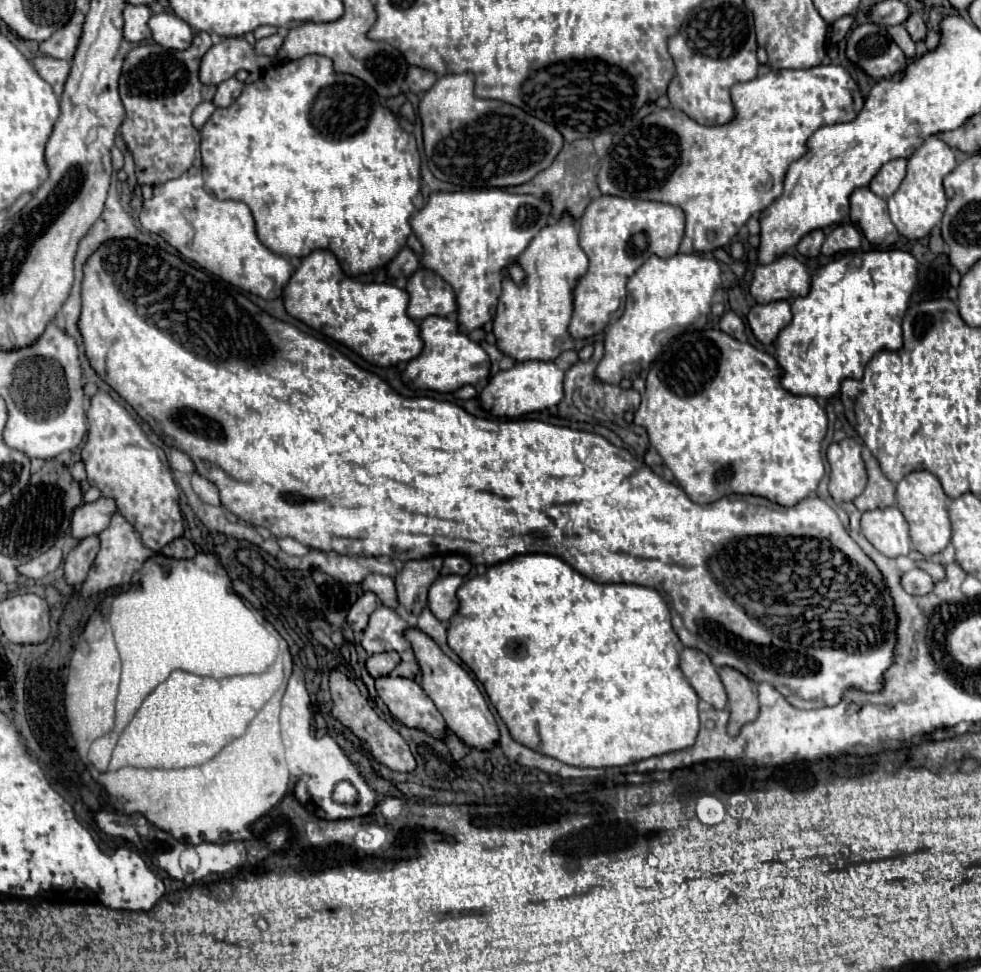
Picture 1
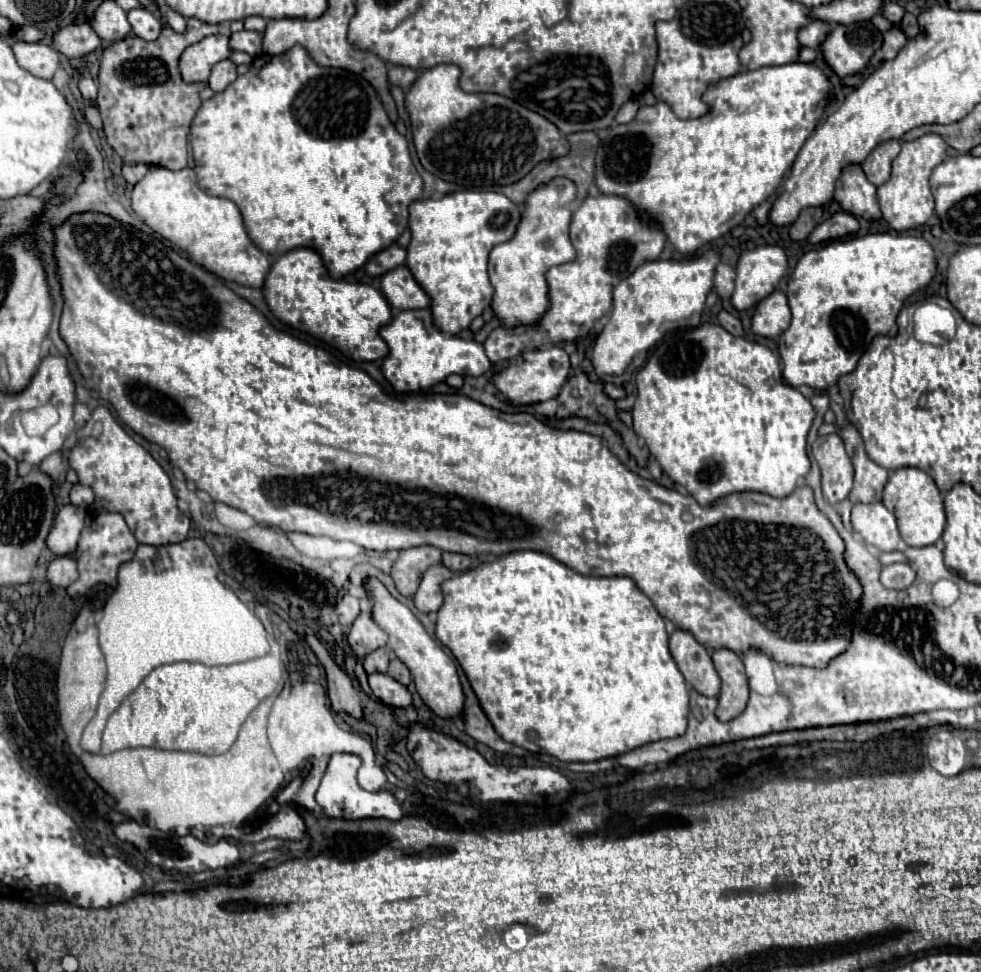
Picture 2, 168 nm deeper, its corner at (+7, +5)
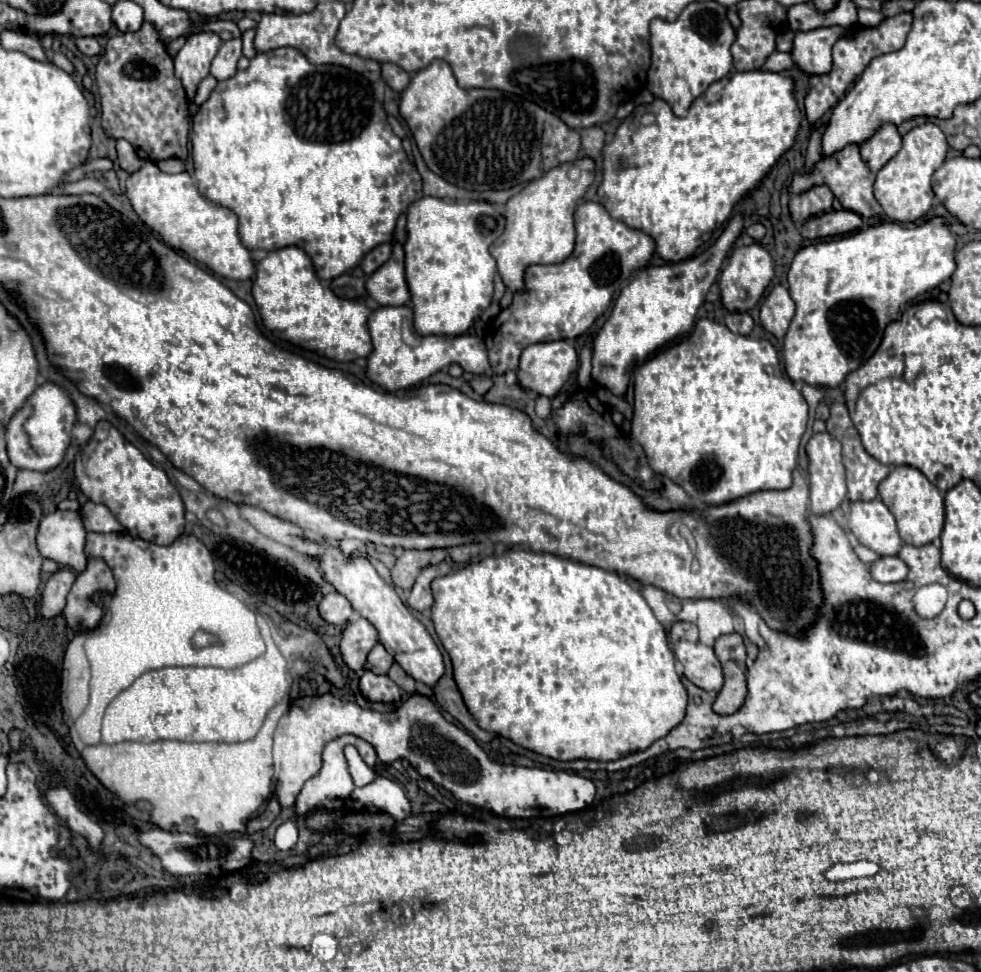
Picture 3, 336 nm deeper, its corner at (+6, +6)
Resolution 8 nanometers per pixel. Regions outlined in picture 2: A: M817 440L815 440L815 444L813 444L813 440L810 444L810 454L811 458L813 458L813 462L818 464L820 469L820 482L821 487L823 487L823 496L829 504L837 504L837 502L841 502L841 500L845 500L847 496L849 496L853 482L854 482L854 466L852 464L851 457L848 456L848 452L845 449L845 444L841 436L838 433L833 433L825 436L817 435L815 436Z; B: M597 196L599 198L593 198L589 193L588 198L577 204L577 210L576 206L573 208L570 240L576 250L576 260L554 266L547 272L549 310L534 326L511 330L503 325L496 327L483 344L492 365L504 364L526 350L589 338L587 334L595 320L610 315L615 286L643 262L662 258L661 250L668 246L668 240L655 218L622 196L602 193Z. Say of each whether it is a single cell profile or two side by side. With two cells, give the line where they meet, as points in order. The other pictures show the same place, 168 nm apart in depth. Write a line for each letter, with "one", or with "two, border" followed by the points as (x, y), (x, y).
A: one
B: one

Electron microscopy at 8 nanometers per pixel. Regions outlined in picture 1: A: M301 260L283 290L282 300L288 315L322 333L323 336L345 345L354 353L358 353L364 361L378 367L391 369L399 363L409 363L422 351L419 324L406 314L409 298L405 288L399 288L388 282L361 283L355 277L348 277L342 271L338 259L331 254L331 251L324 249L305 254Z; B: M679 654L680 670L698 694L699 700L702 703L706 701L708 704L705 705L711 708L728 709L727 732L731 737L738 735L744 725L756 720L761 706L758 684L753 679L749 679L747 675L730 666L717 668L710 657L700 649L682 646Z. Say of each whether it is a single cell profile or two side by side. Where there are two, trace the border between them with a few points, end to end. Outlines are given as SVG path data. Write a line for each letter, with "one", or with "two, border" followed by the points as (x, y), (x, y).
A: one
B: two, border (717, 668), (717, 673), (726, 694), (728, 708)

